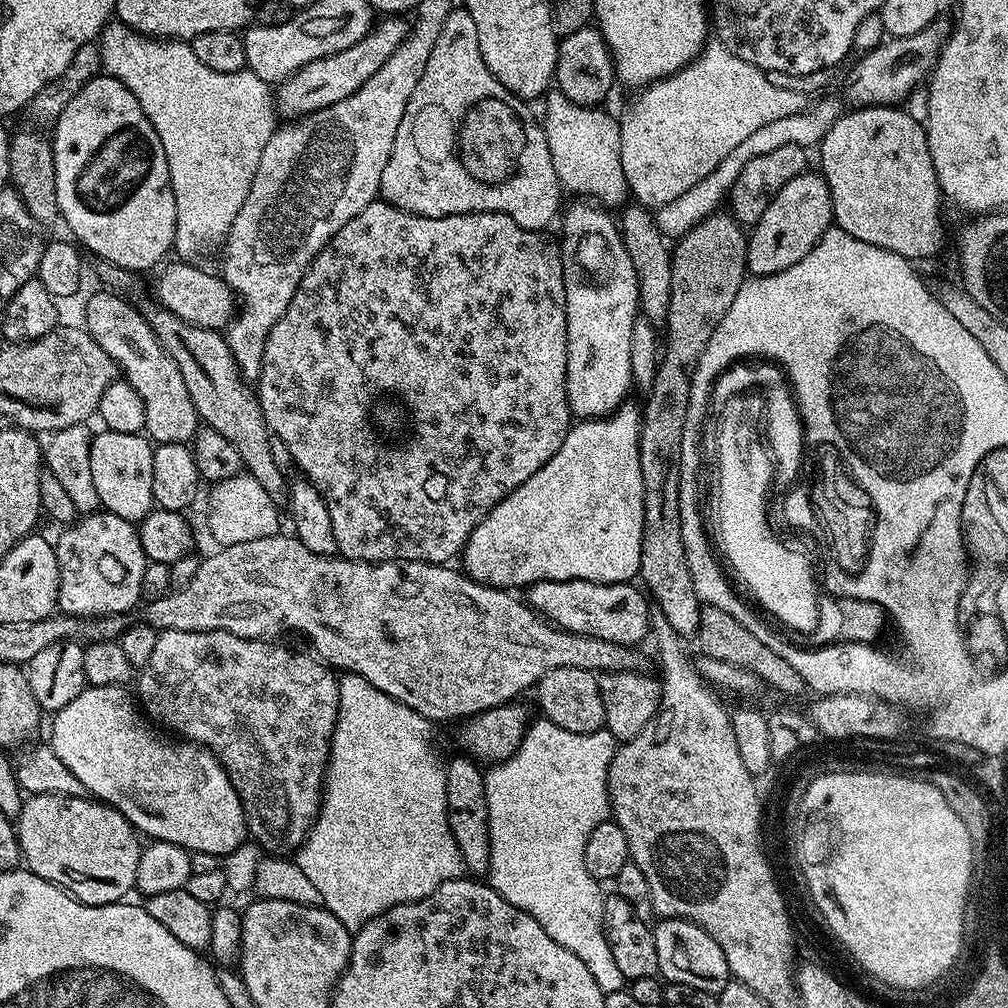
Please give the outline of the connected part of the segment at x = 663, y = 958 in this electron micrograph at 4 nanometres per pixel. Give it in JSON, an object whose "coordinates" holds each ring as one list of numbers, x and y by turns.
{"coordinates":[[664,918,659,923,660,925,652,928,652,933,654,947,658,949,659,975,665,981,694,986,698,990,706,990,713,994,718,994,728,985,730,973,726,954,722,954,722,946,718,946,718,942,714,942,714,938,706,934,702,926,682,919]]}

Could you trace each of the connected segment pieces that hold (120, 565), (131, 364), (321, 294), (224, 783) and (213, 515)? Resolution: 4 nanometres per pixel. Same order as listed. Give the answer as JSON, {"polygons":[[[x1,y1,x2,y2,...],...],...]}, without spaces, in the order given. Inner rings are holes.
{"polygons":[[[96,510,84,514,75,523,67,525,60,537,55,537,58,574,60,575,60,599,58,608,66,616,83,616,95,618,100,615,128,614,128,611,141,603,143,572,150,563,142,550,142,542,137,525,130,520,118,518,118,514]],[[111,290,99,291,89,298,84,308,83,323,94,342,110,354,123,379,138,390,138,398,142,398,142,406,146,410,144,426,147,435,156,444,188,444,196,435,198,417,190,390,186,390,186,382,182,382,182,374,178,366,174,366,174,358,164,352,154,330,150,330,135,303]],[[379,198,370,202,362,214,355,216,314,258,314,262,306,270,294,298,290,302,288,309,282,314,282,318,272,329,266,338,266,346,262,350,262,370,258,381,258,399,260,409,268,423,268,431,273,436,277,436,286,444,292,455,292,463,296,468,300,467,303,475,322,494,326,502,326,510,330,510,330,518,334,522,334,538,336,539,336,551,345,560,359,560,365,564,384,564,387,560,420,560,424,564,447,565,452,559,459,557,464,550,464,544,470,538,470,534,478,525,483,522,522,482,526,482,562,446,566,438,568,429,574,423,574,417,568,405,568,395,566,394,566,286,564,285,564,257,559,243,544,237,543,231,535,228,523,228,518,226,510,216,501,212,467,212,466,214,454,214,453,216,443,216,442,218,430,218,429,216,419,216,403,212,387,204]],[[88,686,70,706,62,706,62,710,51,717,50,747,54,754,62,758,66,770,86,786,89,794,124,815,137,833,148,835,152,840,174,842,191,853,229,856,245,844,249,834,244,807,226,770,209,748,191,742,171,744,163,731,153,727,137,701,128,697,128,690,124,686]],[[247,474,231,476,215,481,211,488,212,493,208,496,208,532,217,540,217,545,254,542,254,538,275,536,281,531,281,509,254,477]]]}

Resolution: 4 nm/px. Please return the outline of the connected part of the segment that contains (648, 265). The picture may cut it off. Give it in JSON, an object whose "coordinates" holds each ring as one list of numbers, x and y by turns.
{"coordinates":[[627,203,618,216,618,227,624,245,634,265,636,284,639,286,637,303,641,315,652,324,662,326,667,323,670,302,670,278,672,277,672,258,669,245,657,227,653,213,643,205]]}

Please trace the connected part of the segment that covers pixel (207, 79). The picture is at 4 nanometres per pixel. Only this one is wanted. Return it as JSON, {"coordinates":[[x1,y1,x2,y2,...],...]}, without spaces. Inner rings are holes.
{"coordinates":[[119,22,104,25,98,37,100,66,107,75,120,80,138,98,138,106,150,118,150,126,166,150,170,182,176,199,176,238,182,245,191,240,208,240,211,236,227,233,238,218,246,194,254,182,262,150,278,128,278,113,270,86,254,73,243,70,236,73,219,73,210,70,198,60,191,43,171,38,153,38,136,32]]}

